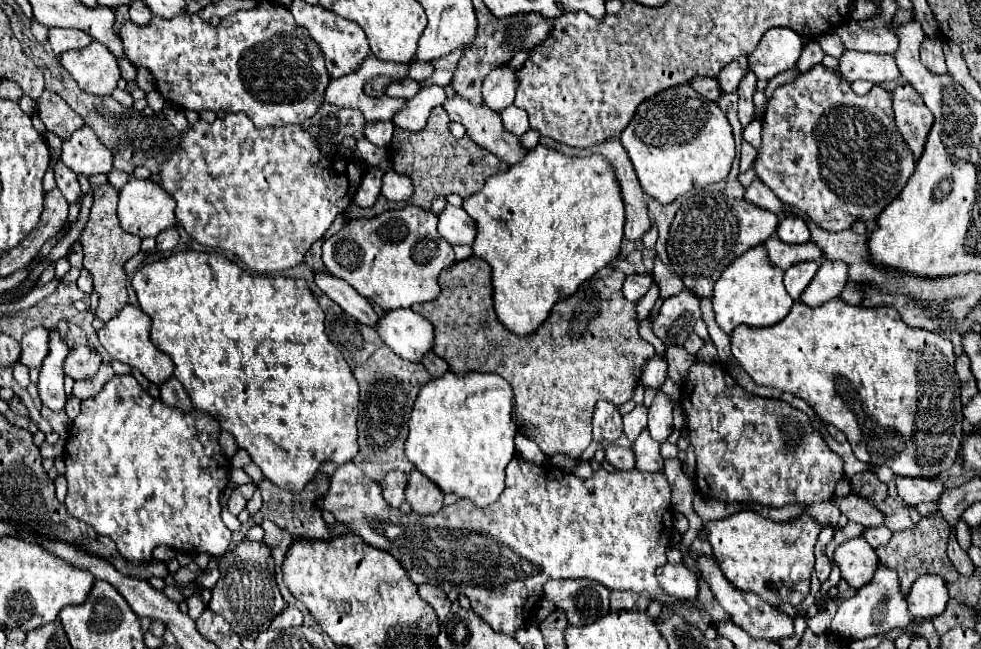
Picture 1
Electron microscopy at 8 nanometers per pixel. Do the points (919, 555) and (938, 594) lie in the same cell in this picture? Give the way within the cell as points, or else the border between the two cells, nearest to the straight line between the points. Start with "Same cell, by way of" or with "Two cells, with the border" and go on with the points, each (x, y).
Two cells, with the border (906, 595), (909, 593), (910, 587), (912, 587), (912, 583), (918, 577), (924, 575), (938, 573), (938, 575), (942, 577), (942, 579), (947, 584)

